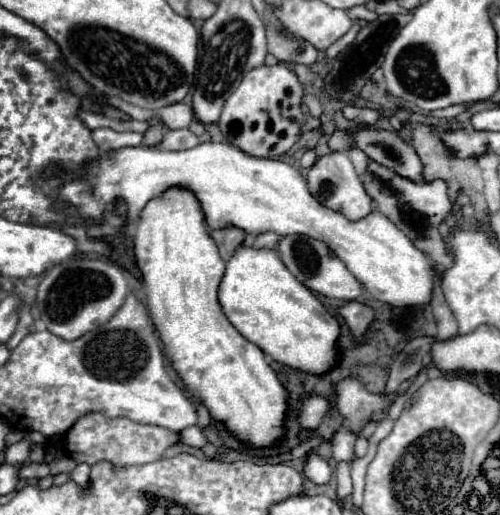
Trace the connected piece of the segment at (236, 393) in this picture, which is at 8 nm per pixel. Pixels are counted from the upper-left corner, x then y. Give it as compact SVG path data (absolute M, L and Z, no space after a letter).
M171 188L159 198L151 200L135 224L135 260L143 274L143 292L155 330L165 346L171 366L181 376L185 388L207 406L211 418L225 426L239 442L249 448L275 448L285 438L285 418L289 408L289 392L269 366L261 348L245 340L237 328L227 320L217 300L217 290L225 274L215 242L203 222L199 202L193 192Z

